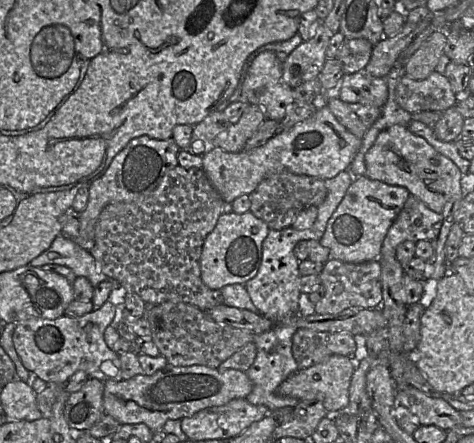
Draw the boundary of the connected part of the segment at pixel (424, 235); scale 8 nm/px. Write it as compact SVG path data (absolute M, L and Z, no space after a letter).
M410 194L383 240L380 257L396 256L398 245L404 241L434 240L439 233L441 223L441 213L431 210L420 199Z

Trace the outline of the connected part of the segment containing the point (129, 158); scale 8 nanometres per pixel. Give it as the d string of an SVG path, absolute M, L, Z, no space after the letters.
M143 135L132 139L113 158L105 173L90 184L87 206L78 214L79 234L74 242L90 252L95 245L95 227L102 210L111 203L132 202L146 196L159 184L168 170L178 165L179 150L172 137L157 140Z

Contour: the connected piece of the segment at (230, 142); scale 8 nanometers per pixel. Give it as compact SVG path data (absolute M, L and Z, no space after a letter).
M249 105L236 123L231 124L226 131L215 138L216 147L227 152L242 151L247 140L257 131L265 119L261 107Z

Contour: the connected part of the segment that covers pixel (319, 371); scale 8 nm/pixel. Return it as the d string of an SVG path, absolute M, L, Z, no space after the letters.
M332 355L325 361L306 369L299 369L278 387L278 393L284 397L300 400L317 399L321 401L329 415L345 408L349 403L349 386L354 373L354 359Z

